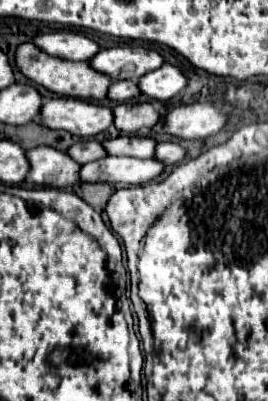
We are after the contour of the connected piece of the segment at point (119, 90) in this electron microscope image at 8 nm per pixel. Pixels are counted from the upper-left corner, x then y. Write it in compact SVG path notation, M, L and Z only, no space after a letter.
M113 81L111 87L109 87L109 97L111 101L115 103L123 103L123 101L129 101L133 97L139 97L141 91L137 87L137 83L133 81Z

